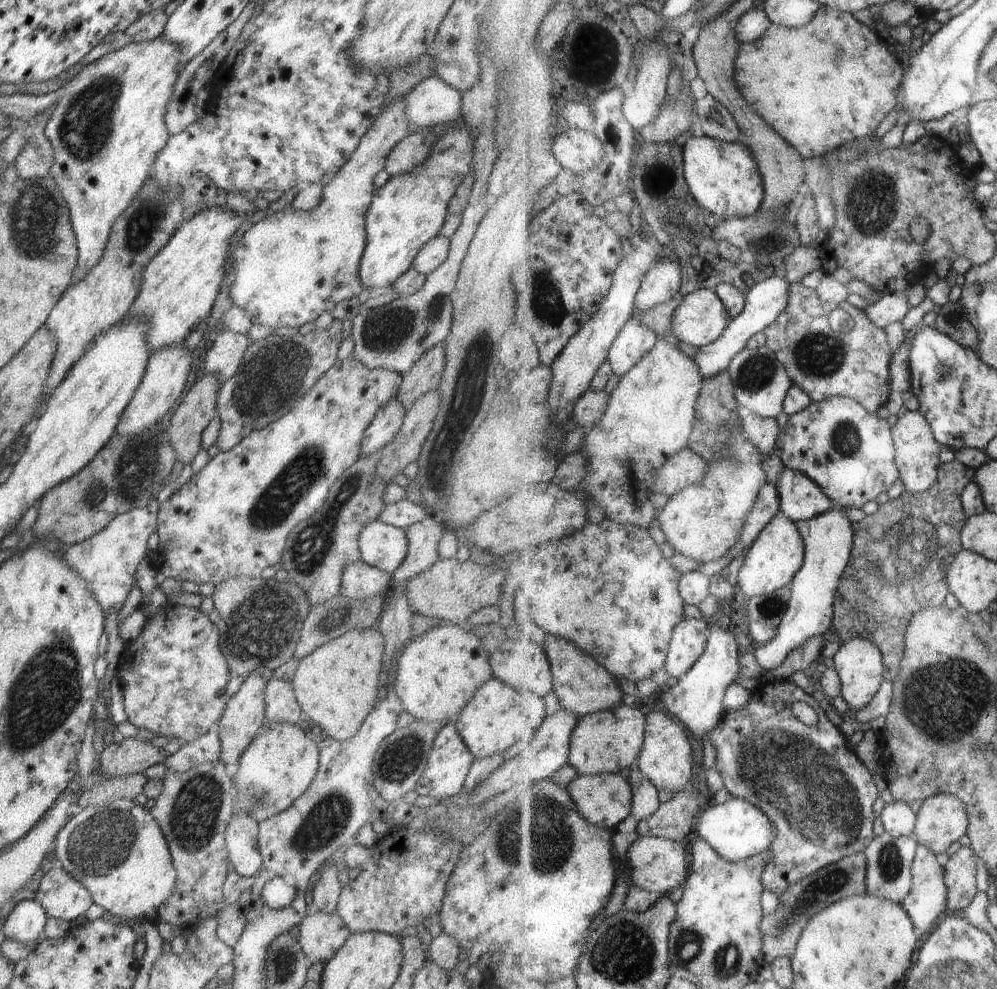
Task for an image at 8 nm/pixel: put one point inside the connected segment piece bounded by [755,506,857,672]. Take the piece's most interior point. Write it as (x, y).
(830, 539)

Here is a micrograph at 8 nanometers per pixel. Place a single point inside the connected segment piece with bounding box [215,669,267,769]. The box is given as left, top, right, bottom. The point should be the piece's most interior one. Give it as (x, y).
(244, 716)

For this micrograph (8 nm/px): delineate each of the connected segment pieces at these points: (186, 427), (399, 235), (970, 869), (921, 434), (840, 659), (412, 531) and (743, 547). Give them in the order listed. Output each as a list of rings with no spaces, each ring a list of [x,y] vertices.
[[[200,374],[196,382],[192,384],[189,392],[184,396],[178,408],[174,410],[171,417],[168,436],[170,436],[170,446],[176,452],[176,461],[182,464],[190,464],[201,449],[201,438],[204,429],[214,420],[217,408],[217,392],[219,391],[220,380],[214,374]]]
[[[460,119],[454,128],[450,128],[434,144],[424,164],[412,168],[406,174],[390,177],[383,186],[376,188],[366,212],[366,246],[358,268],[358,276],[364,288],[372,290],[372,288],[392,287],[396,279],[413,266],[422,246],[440,234],[447,217],[450,199],[457,191],[461,179],[472,169],[472,144],[474,144],[472,130]]]
[[[963,846],[954,854],[947,865],[946,884],[949,884],[949,910],[958,912],[965,911],[972,902],[978,892],[978,862],[979,855],[968,846]]]
[[[905,410],[894,425],[894,438],[898,447],[898,468],[907,490],[912,494],[929,491],[938,482],[942,466],[940,454],[943,446],[935,435],[933,425],[921,410]]]
[[[857,638],[841,645],[841,649],[834,657],[835,667],[843,680],[843,698],[856,711],[864,710],[873,702],[874,697],[881,691],[885,677],[885,653],[873,640]]]
[[[434,515],[405,528],[408,552],[402,564],[391,574],[393,585],[403,585],[411,578],[425,573],[439,560],[438,545],[445,526]]]
[[[766,483],[762,487],[756,506],[754,506],[744,530],[742,530],[740,542],[734,546],[728,554],[728,558],[735,560],[739,556],[744,556],[746,550],[750,550],[756,544],[764,528],[779,515],[783,515],[779,485],[778,483]]]

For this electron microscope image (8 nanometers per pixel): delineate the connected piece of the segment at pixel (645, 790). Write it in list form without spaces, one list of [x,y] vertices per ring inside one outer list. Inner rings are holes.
[[[635,764],[628,773],[628,779],[633,785],[634,806],[633,815],[638,821],[646,821],[662,806],[659,788]]]

